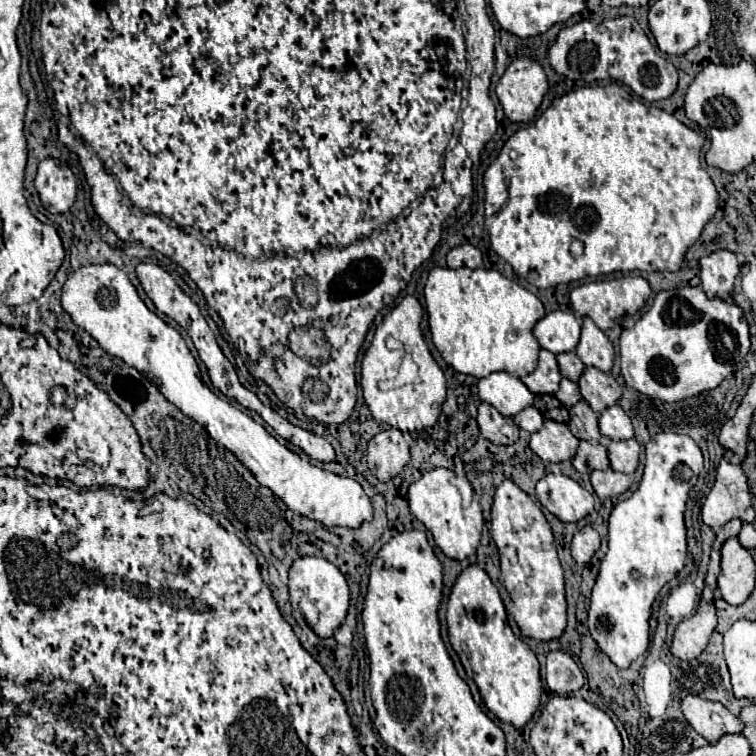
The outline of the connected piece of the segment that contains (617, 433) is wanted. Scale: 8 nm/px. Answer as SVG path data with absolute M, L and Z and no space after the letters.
M613 405L599 413L599 429L605 437L619 441L619 439L631 439L633 437L633 425L625 411L619 405Z

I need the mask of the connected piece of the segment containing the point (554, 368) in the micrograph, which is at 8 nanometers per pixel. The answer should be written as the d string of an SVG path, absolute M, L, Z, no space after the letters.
M541 349L537 369L531 375L525 375L521 381L535 395L543 395L543 393L553 395L559 389L559 381L561 381L561 373L559 373L559 365L557 365L555 355L547 349Z

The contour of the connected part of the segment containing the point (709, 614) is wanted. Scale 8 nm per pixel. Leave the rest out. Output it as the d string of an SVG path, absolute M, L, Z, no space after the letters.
M731 519L729 523L725 523L725 525L717 531L717 537L715 537L713 547L711 547L711 559L709 559L709 567L707 567L707 577L705 577L707 583L705 583L705 589L703 589L703 595L701 595L701 603L699 603L699 607L697 607L697 613L695 613L693 617L681 621L681 623L677 625L677 629L675 629L673 643L671 643L671 653L673 653L675 657L683 659L683 661L691 661L691 659L695 659L695 657L701 655L701 651L705 649L705 645L707 645L707 641L709 641L709 635L713 633L713 629L715 629L715 625L717 625L715 605L713 605L713 591L715 591L715 579L719 577L719 571L721 571L721 569L719 569L719 559L721 559L719 549L721 549L721 545L725 543L725 539L739 535L741 525L743 525L741 519Z

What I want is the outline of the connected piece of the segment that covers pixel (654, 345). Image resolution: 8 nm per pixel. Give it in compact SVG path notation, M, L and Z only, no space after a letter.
M681 287L655 295L641 319L621 333L621 373L643 395L681 401L715 389L749 353L749 327L731 299L709 299L701 287Z

